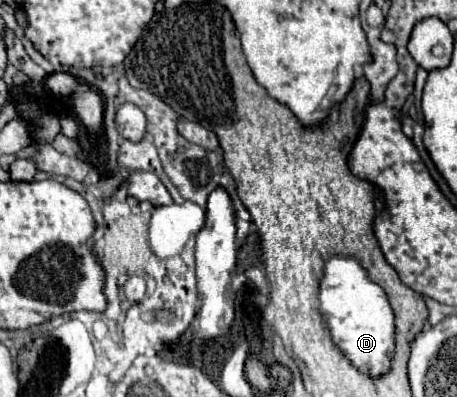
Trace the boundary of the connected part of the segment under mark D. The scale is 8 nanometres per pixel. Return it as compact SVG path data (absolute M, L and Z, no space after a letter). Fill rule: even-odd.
M329 258L319 290L319 310L327 318L327 326L333 342L343 354L371 376L379 376L389 370L393 348L395 348L395 324L393 312L381 286L371 282L365 270L353 258Z

